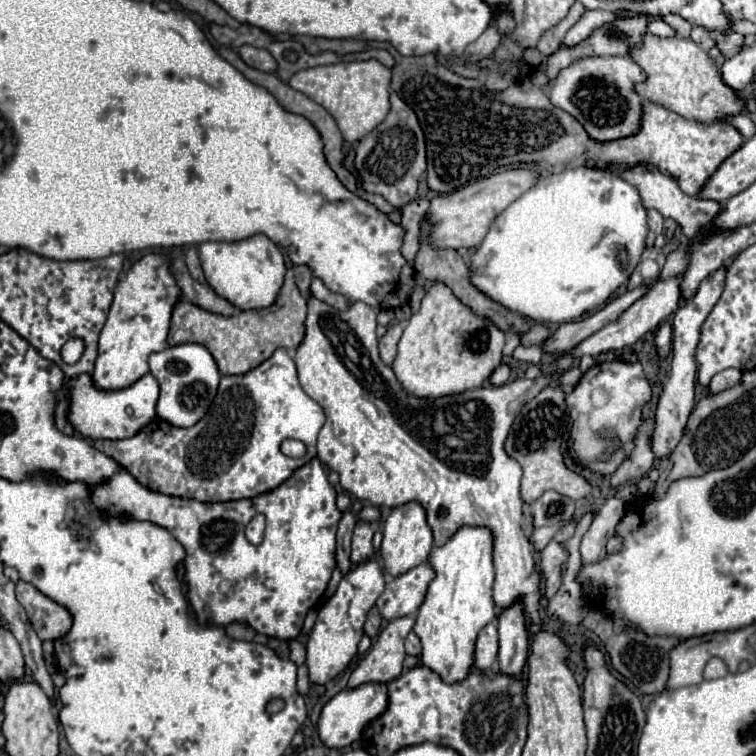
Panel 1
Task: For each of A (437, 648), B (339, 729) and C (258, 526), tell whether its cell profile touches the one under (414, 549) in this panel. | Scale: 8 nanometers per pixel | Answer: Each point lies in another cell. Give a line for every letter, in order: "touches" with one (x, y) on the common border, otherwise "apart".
A: touches (429, 553)
B: apart
C: apart

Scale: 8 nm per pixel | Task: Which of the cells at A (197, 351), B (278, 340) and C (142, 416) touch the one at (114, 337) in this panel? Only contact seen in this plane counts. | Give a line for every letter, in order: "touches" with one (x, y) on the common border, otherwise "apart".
A: touches (152, 354)
B: touches (170, 320)
C: touches (115, 389)

